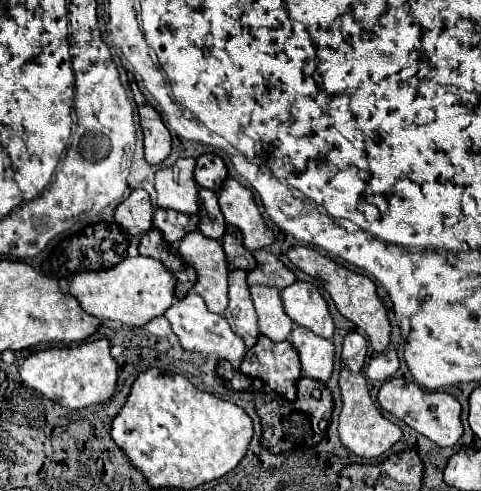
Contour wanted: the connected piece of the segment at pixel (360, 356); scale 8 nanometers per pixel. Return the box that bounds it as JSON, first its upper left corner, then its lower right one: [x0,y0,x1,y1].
[338,333,402,457]

